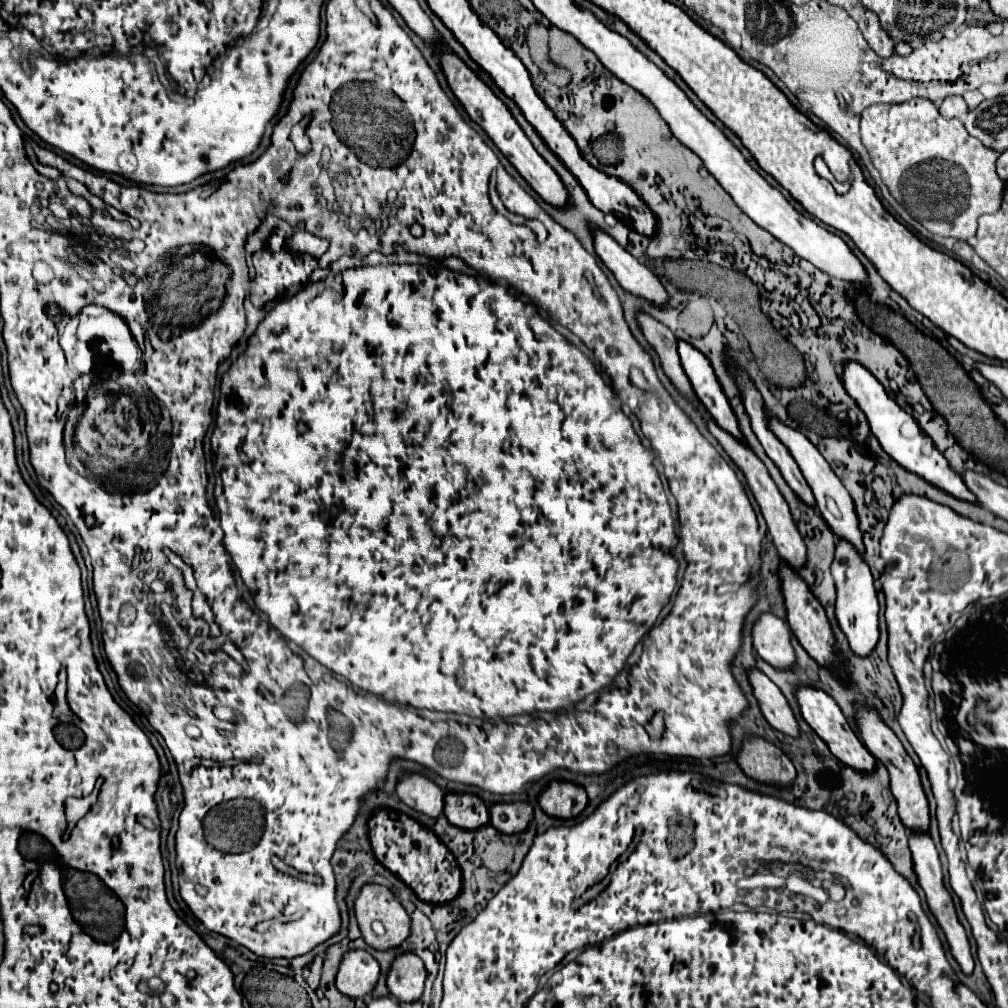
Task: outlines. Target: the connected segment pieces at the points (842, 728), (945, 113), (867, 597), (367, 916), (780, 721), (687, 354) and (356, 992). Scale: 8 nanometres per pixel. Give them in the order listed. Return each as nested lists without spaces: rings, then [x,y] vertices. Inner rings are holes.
[[[799,686],[795,692],[797,692],[797,702],[801,706],[801,716],[817,732],[817,736],[829,746],[829,750],[835,758],[839,758],[843,764],[847,764],[847,766],[851,766],[859,772],[869,772],[869,770],[875,768],[875,758],[869,754],[869,750],[863,748],[861,740],[853,732],[851,724],[841,714],[841,708],[837,706],[837,702],[825,690],[819,690],[819,688],[813,688],[813,686]]]
[[[949,96],[941,104],[939,112],[941,112],[943,118],[959,118],[961,114],[967,114],[969,112],[969,106],[967,106],[967,102],[961,96]]]
[[[837,538],[835,540],[835,554],[841,562],[847,564],[845,576],[847,584],[835,584],[837,586],[837,602],[835,602],[835,618],[843,630],[843,634],[849,640],[849,646],[855,654],[867,656],[875,648],[879,640],[879,604],[877,604],[877,592],[873,588],[873,576],[869,572],[869,566],[865,564],[863,556],[853,548],[851,542]]]
[[[365,884],[355,898],[355,918],[359,930],[369,946],[375,950],[387,950],[399,946],[409,936],[409,916],[399,904],[395,894],[387,886]],[[381,920],[385,936],[377,936],[371,930],[371,922]]]
[[[757,668],[749,670],[747,678],[749,678],[749,684],[753,688],[753,696],[757,698],[759,706],[761,706],[761,712],[763,712],[765,720],[773,728],[781,730],[783,734],[797,736],[799,734],[799,726],[797,726],[795,716],[793,716],[785,696],[781,694],[781,690]]]
[[[679,340],[679,356],[681,356],[683,370],[687,372],[701,404],[707,408],[707,412],[723,430],[727,430],[729,434],[741,440],[741,432],[737,432],[737,418],[733,416],[733,410],[727,398],[723,396],[721,384],[717,382],[717,376],[707,356],[703,356],[703,352],[693,348],[685,340]]]
[[[349,950],[343,954],[339,972],[337,972],[337,988],[351,996],[359,998],[373,990],[379,978],[379,964],[377,960],[365,950]]]

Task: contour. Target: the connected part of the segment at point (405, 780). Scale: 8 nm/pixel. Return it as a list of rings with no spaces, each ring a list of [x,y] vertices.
[[[401,774],[397,782],[397,796],[427,816],[437,818],[443,812],[443,790],[425,774]]]

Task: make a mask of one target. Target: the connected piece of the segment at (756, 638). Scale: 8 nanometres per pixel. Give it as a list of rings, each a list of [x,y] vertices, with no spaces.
[[[763,612],[753,624],[753,646],[757,654],[775,668],[789,668],[795,662],[795,652],[789,642],[791,630],[785,620],[771,612]]]

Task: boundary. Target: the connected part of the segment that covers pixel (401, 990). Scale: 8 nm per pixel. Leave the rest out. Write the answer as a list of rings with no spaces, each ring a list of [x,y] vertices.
[[[403,952],[391,962],[387,974],[389,994],[399,1002],[415,1002],[423,994],[425,978],[427,972],[421,964],[421,958],[413,956],[413,952]]]

